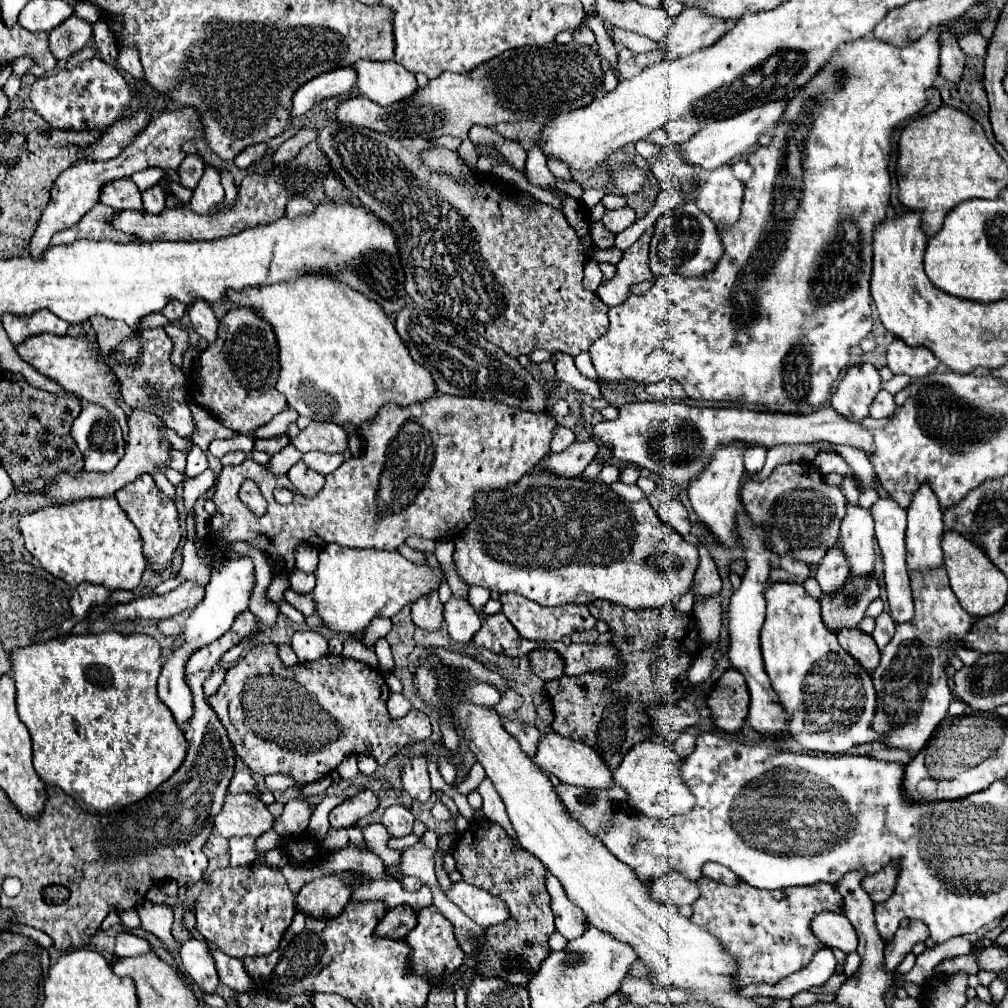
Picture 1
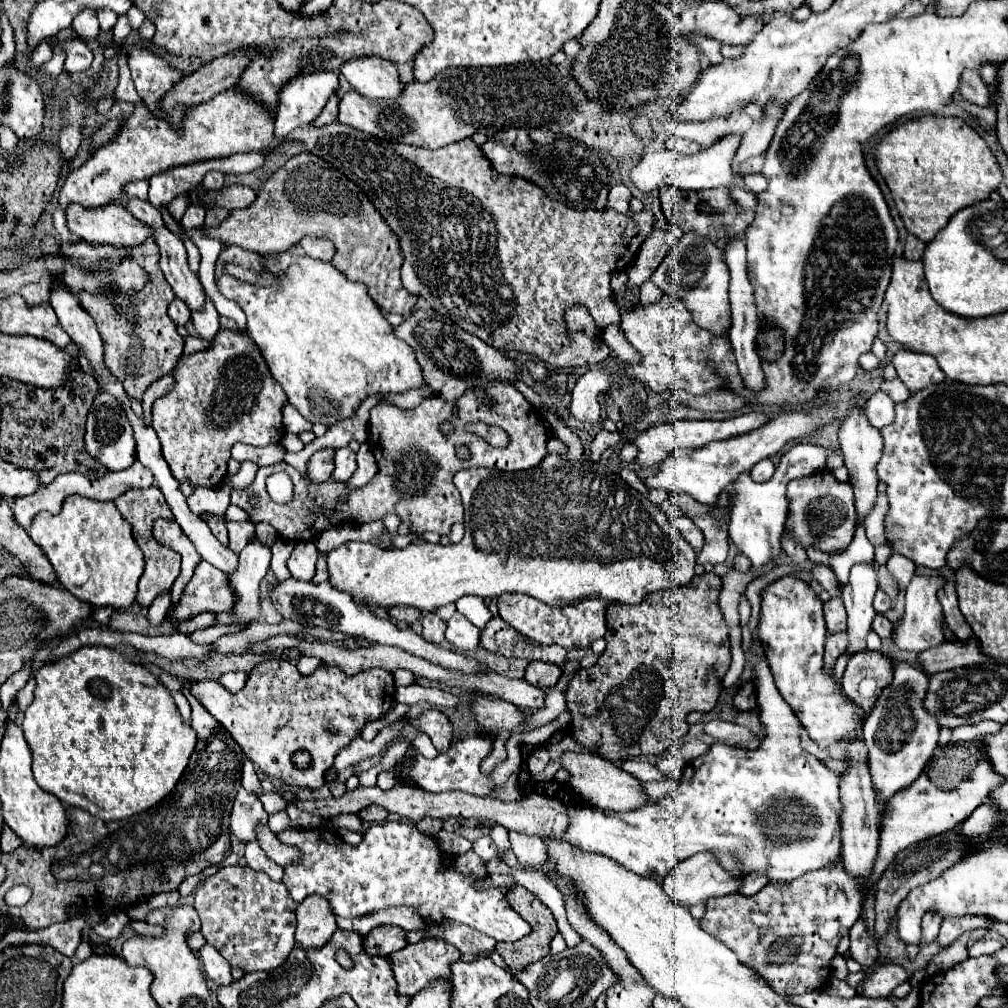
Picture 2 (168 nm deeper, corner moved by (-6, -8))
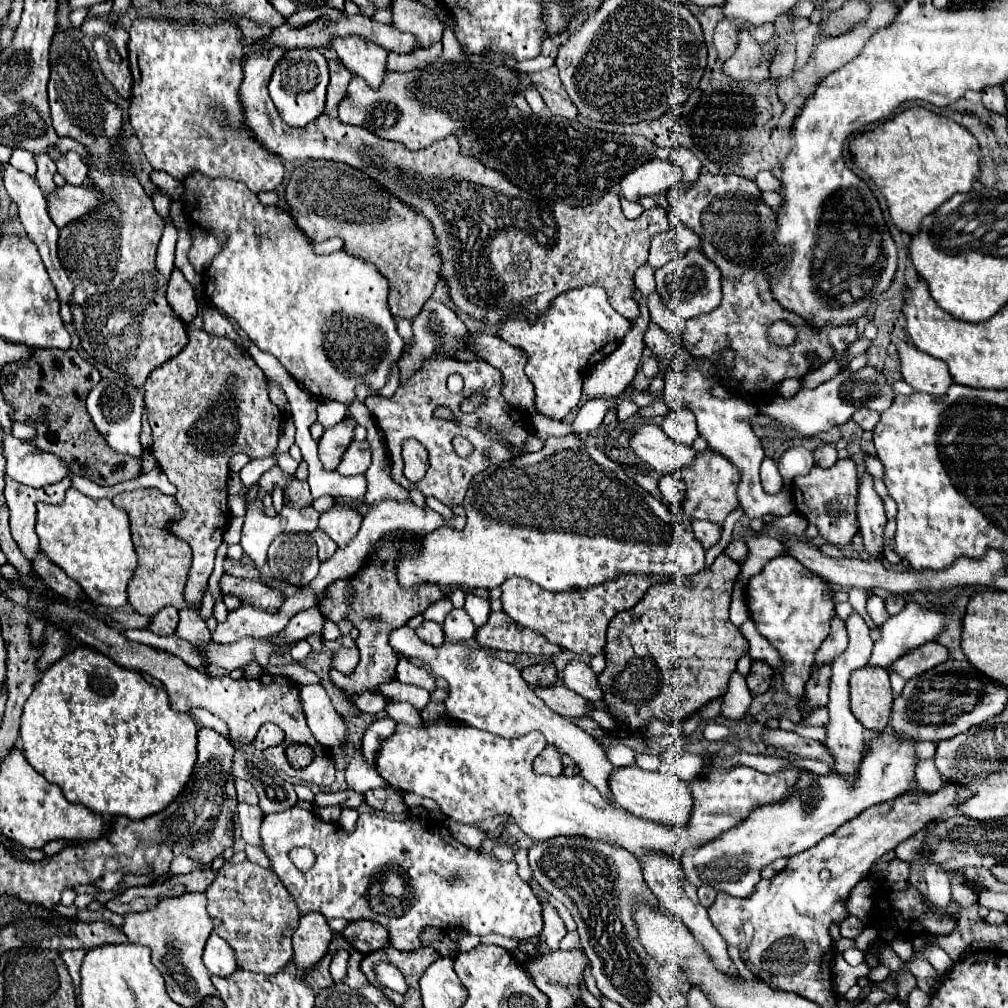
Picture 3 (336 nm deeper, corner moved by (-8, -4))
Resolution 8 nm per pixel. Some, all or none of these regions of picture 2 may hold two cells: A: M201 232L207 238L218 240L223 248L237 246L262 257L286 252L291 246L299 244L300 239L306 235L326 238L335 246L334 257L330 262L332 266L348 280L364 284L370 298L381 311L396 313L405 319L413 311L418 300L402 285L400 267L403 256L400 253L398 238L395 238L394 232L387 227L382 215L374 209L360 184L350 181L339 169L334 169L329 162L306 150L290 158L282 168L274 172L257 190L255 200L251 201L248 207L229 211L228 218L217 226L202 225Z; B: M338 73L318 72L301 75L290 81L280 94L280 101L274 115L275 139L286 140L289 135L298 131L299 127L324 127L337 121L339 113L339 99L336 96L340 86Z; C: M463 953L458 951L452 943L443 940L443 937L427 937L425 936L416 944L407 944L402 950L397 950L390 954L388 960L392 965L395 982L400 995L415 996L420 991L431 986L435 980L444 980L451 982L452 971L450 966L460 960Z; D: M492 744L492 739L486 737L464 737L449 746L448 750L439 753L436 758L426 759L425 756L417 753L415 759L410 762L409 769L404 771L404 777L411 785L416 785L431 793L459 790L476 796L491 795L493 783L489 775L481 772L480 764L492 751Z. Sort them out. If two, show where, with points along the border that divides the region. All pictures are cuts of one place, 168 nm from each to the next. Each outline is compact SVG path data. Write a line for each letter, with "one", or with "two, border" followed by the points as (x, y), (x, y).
A: one
B: two, border (335, 95), (327, 101), (311, 124)
C: one
D: one

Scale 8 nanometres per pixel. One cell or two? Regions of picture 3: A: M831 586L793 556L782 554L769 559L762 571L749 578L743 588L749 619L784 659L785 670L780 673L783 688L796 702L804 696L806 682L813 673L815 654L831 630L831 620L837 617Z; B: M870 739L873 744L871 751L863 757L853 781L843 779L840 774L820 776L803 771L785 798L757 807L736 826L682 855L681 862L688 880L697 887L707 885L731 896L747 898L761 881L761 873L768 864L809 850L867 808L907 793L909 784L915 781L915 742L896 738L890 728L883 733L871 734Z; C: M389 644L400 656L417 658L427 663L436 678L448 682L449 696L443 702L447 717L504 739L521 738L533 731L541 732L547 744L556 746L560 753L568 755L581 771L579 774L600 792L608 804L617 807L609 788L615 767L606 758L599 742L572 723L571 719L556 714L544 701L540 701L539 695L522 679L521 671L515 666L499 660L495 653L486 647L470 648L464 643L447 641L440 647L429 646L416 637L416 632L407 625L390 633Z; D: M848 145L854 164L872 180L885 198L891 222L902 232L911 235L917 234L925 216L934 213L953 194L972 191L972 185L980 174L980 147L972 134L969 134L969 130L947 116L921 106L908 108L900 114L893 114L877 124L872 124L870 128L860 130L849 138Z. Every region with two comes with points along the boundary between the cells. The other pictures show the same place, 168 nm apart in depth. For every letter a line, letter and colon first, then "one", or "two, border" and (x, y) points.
A: one
B: one
C: one
D: one

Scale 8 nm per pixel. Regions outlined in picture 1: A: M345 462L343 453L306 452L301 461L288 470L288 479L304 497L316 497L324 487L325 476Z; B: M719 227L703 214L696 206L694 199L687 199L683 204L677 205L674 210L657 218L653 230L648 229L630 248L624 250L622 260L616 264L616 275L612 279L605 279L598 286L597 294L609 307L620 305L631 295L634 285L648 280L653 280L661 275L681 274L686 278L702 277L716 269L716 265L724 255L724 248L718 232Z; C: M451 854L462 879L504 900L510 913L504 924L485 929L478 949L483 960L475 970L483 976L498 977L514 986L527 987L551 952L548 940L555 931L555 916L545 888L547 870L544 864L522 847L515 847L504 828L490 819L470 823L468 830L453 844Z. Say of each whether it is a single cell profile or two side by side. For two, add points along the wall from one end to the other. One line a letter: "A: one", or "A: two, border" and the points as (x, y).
A: two, border (301, 461), (313, 469), (324, 476)
B: two, border (652, 230), (648, 248), (648, 267), (654, 278)
C: one

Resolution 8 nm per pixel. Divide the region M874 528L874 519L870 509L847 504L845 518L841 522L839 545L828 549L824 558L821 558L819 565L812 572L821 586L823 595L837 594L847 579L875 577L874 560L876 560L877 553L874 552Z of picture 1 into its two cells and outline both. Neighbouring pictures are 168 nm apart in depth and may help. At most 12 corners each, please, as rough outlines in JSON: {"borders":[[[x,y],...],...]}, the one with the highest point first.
{"borders":[[[847,504],[839,546],[849,579],[875,577],[870,509]],[[828,549],[812,575],[823,595],[834,595],[849,579],[847,555]]]}

